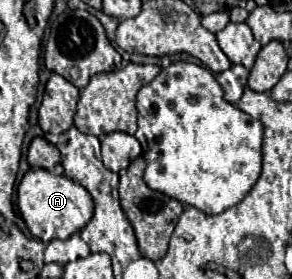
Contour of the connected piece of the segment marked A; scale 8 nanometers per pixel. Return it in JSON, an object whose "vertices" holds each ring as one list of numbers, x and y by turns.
{"vertices":[[29,169,17,187,17,209,33,237,49,243,79,233,93,217,93,199,85,187,47,169]]}

